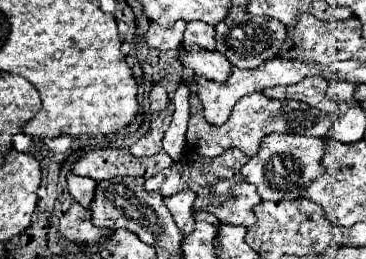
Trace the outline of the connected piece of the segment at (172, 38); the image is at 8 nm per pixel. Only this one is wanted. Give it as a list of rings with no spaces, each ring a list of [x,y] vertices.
[[[178,21],[172,29],[164,29],[156,23],[150,25],[150,29],[146,31],[144,39],[148,43],[148,47],[160,49],[160,51],[168,51],[168,49],[178,49],[182,45],[182,35],[184,35],[184,21]]]

